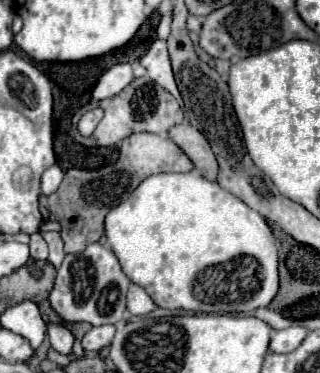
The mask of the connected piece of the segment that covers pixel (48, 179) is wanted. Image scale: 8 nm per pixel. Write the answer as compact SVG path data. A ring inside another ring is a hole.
M58 165L48 167L42 175L42 195L52 195L58 189L58 185L62 183L62 177L64 177L64 173Z

